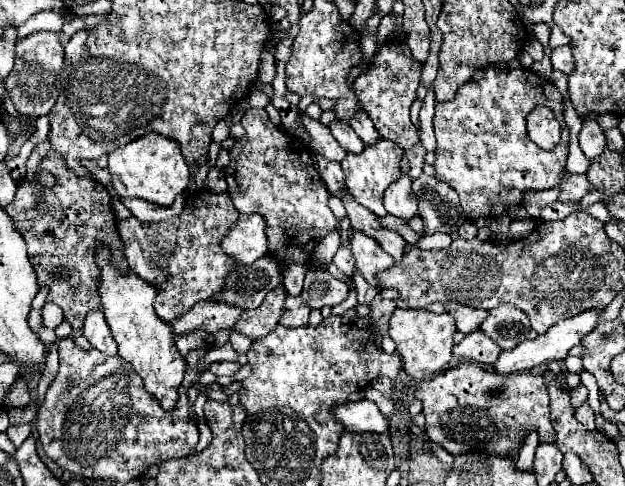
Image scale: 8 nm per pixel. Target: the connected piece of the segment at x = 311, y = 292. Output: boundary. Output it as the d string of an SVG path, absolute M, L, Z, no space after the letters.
M311 267L307 272L301 296L311 308L323 308L343 302L349 291L345 283L334 278L327 270Z

